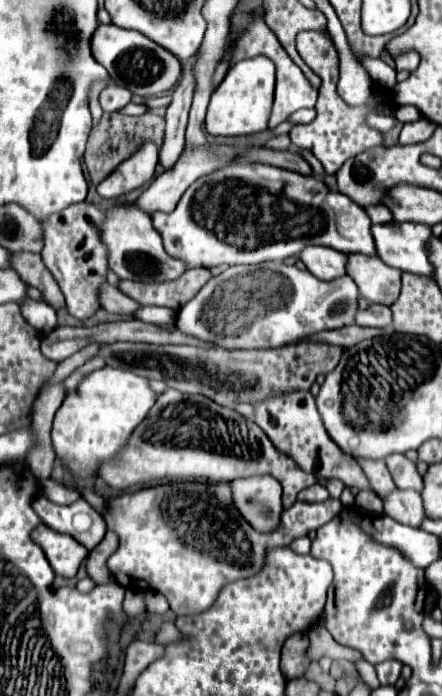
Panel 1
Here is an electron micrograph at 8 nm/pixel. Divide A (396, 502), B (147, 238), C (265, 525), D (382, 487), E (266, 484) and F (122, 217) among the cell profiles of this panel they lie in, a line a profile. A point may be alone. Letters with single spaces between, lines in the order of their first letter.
A
B F
C E
D

